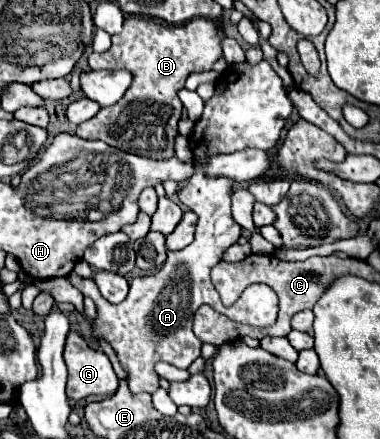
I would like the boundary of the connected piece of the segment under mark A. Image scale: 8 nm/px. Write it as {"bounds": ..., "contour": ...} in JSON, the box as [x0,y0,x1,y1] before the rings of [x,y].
{"bounds":[70,169,278,393],"contour":[[[198,169],[190,181],[186,181],[186,185],[178,191],[178,199],[198,215],[194,243],[182,251],[168,251],[168,259],[158,273],[134,277],[130,281],[128,297],[122,303],[108,303],[92,279],[70,275],[70,281],[84,295],[94,299],[98,307],[94,335],[104,337],[118,353],[122,367],[128,371],[128,385],[132,393],[154,393],[158,389],[158,377],[154,371],[158,361],[172,363],[178,369],[188,369],[190,363],[200,357],[202,341],[192,333],[192,319],[200,305],[210,305],[228,319],[252,327],[268,327],[276,321],[278,297],[266,285],[256,283],[248,286],[232,307],[224,307],[218,291],[210,281],[210,269],[222,259],[230,245],[238,243],[242,235],[242,227],[230,215],[230,197],[234,193],[234,185],[234,179],[224,175],[212,177],[202,169]]]}

